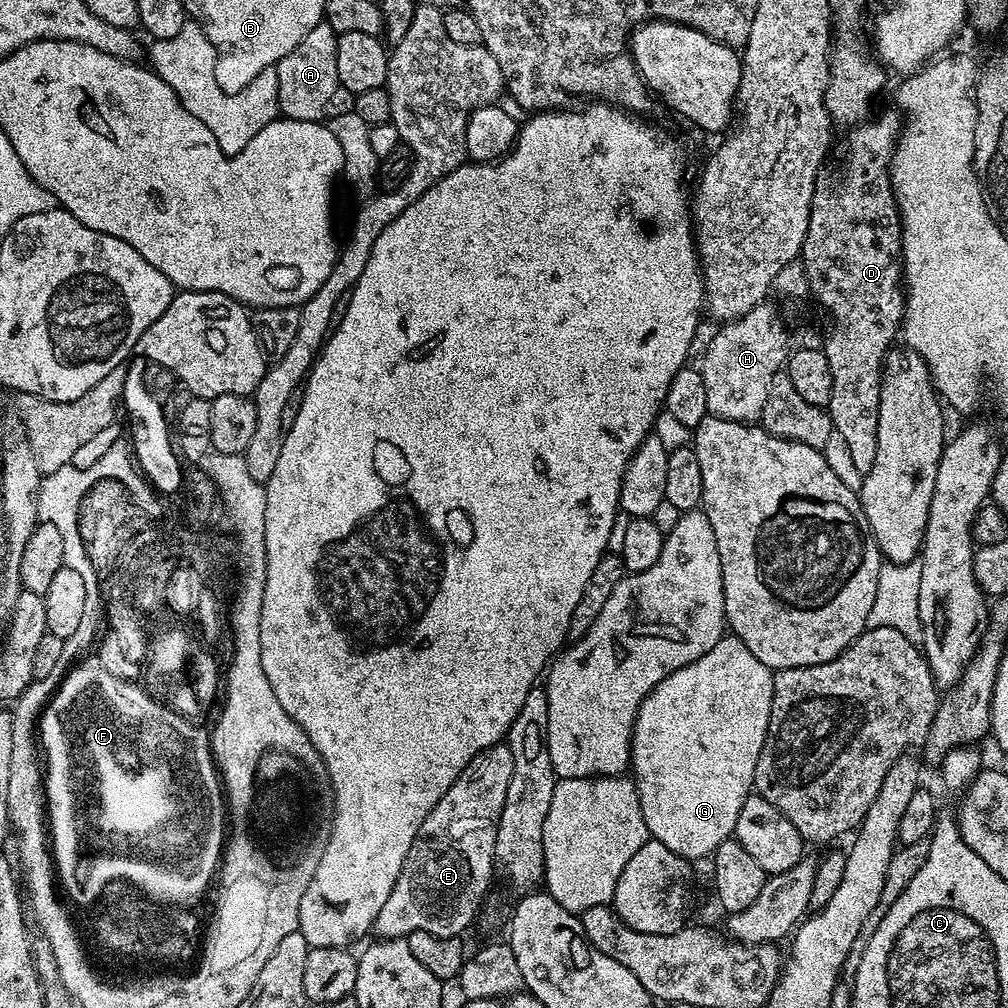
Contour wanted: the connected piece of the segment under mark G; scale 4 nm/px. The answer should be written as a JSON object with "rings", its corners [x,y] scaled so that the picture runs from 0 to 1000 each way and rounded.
{"rings":[[[720,629],[715,635],[708,637],[705,645],[700,645],[700,649],[696,649],[696,653],[669,665],[669,669],[657,673],[657,677],[653,677],[653,681],[649,681],[649,685],[637,696],[627,721],[627,752],[625,755],[625,772],[631,777],[633,796],[637,800],[637,812],[641,815],[646,832],[657,835],[657,839],[669,843],[669,847],[673,847],[678,853],[684,855],[691,855],[690,853],[696,852],[697,849],[698,852],[705,850],[710,841],[716,839],[716,835],[724,832],[730,823],[736,796],[740,796],[740,792],[748,782],[746,773],[748,772],[748,764],[752,760],[752,748],[756,748],[756,740],[760,736],[760,724],[764,716],[767,692],[767,664],[752,657],[752,653],[748,653],[748,649],[744,649],[740,637],[736,637],[725,629]]]}

